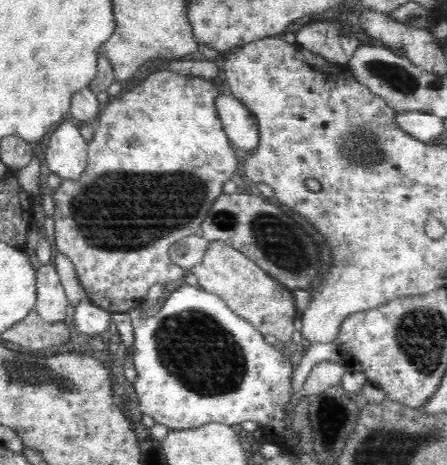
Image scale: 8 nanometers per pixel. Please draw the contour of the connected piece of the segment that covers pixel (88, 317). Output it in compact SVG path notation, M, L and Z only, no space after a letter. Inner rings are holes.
M88 297L79 300L75 306L73 322L80 333L95 336L106 335L106 328L111 321L111 313L94 304Z

